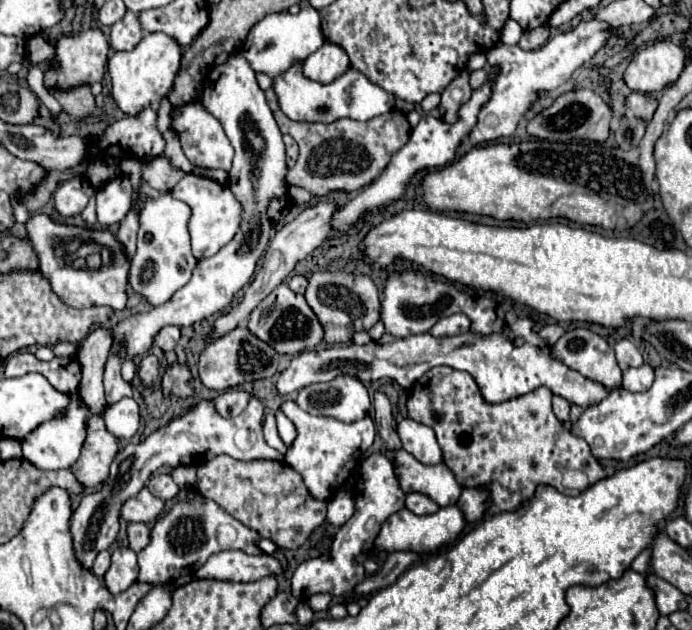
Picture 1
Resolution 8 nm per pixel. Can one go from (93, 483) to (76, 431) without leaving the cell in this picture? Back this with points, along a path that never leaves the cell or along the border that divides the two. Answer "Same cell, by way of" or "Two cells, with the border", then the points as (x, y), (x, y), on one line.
Two cells, with the border (71, 468), (81, 454), (83, 443), (87, 438), (87, 421), (92, 414)

